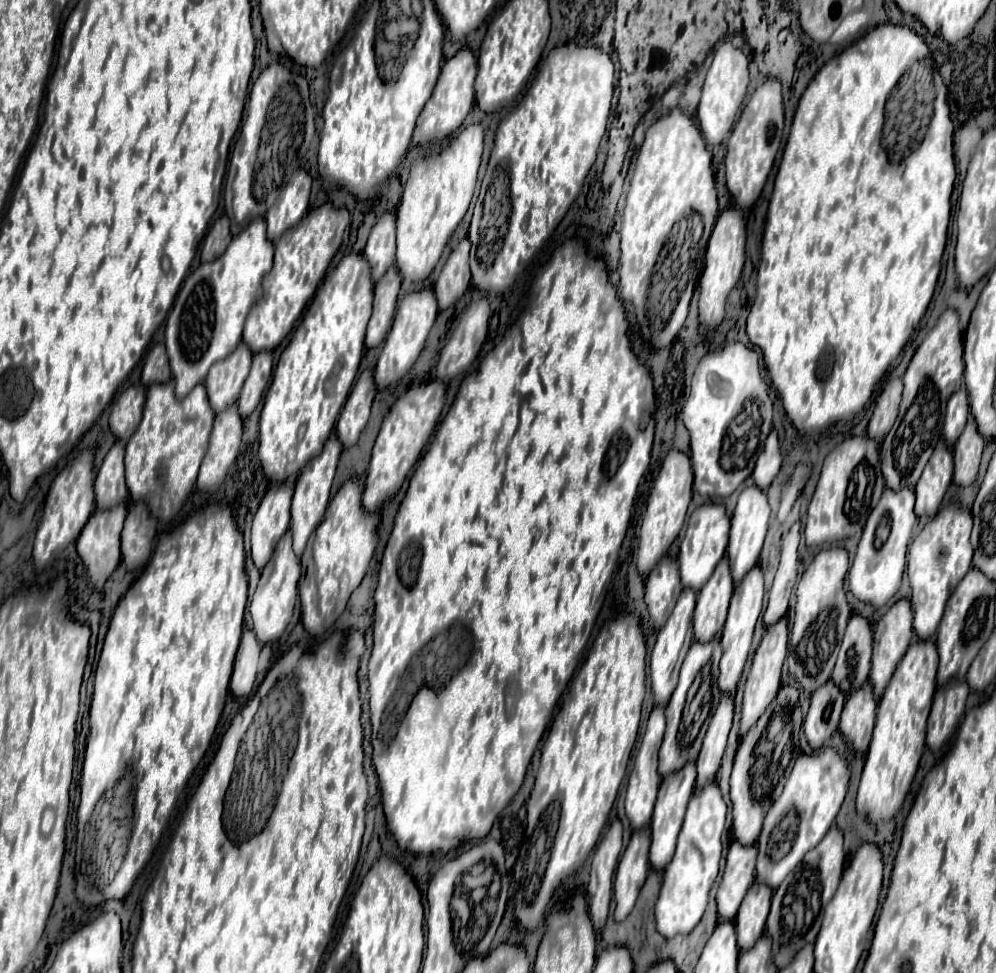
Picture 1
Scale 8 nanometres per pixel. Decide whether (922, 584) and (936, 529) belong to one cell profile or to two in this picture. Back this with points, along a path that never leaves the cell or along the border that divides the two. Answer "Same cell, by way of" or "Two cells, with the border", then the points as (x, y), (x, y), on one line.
Same cell, by way of (931, 557)

